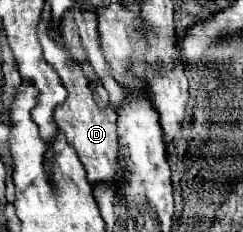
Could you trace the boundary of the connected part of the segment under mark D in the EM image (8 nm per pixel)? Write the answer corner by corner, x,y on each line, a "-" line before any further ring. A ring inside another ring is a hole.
41,22
41,28
39,28
39,40
41,40
41,46
43,46
43,54
45,54
45,60
55,68
55,72
61,76
61,82
63,86
67,88
69,92
69,98
65,104
57,106
57,110
53,112
53,120
57,124
57,130
61,134
65,134
67,142
77,150
79,154
79,160
81,164
85,166
85,172
87,172
87,180
91,186
97,186
97,184
111,184
115,182
119,176
121,176
121,168
119,168
119,142
117,142
117,112
107,104
103,110
99,110
95,98
93,98
93,92
89,88
89,82
91,80
97,80
91,64
87,64
87,60
77,60
73,58
71,54
65,54
65,50
61,50
61,46
53,46
53,42
49,42
49,34
47,34
47,26
49,22
-
65,58
73,58
73,66
65,66

